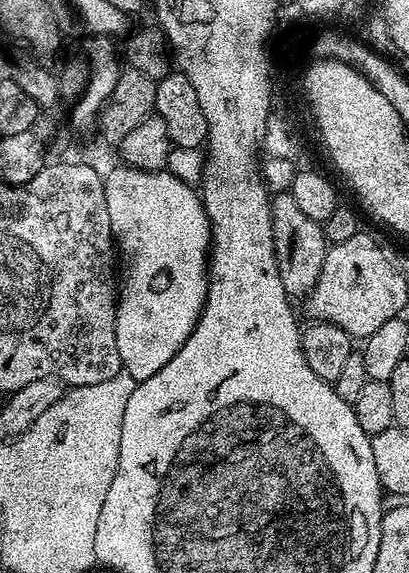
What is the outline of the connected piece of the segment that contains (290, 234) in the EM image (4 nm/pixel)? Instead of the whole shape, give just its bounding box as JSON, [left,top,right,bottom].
[272,193,329,300]

